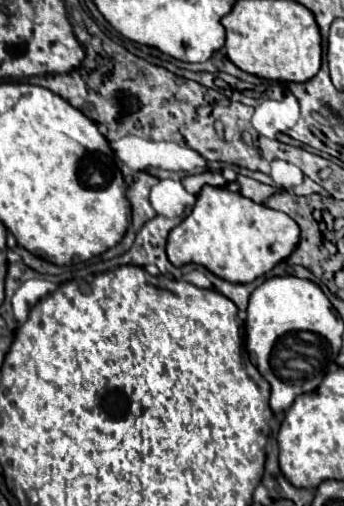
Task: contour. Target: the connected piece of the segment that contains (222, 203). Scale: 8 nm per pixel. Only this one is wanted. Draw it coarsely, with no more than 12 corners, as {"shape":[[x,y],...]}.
{"shape":[[203,186],[167,258],[247,284],[295,250],[285,212]]}

